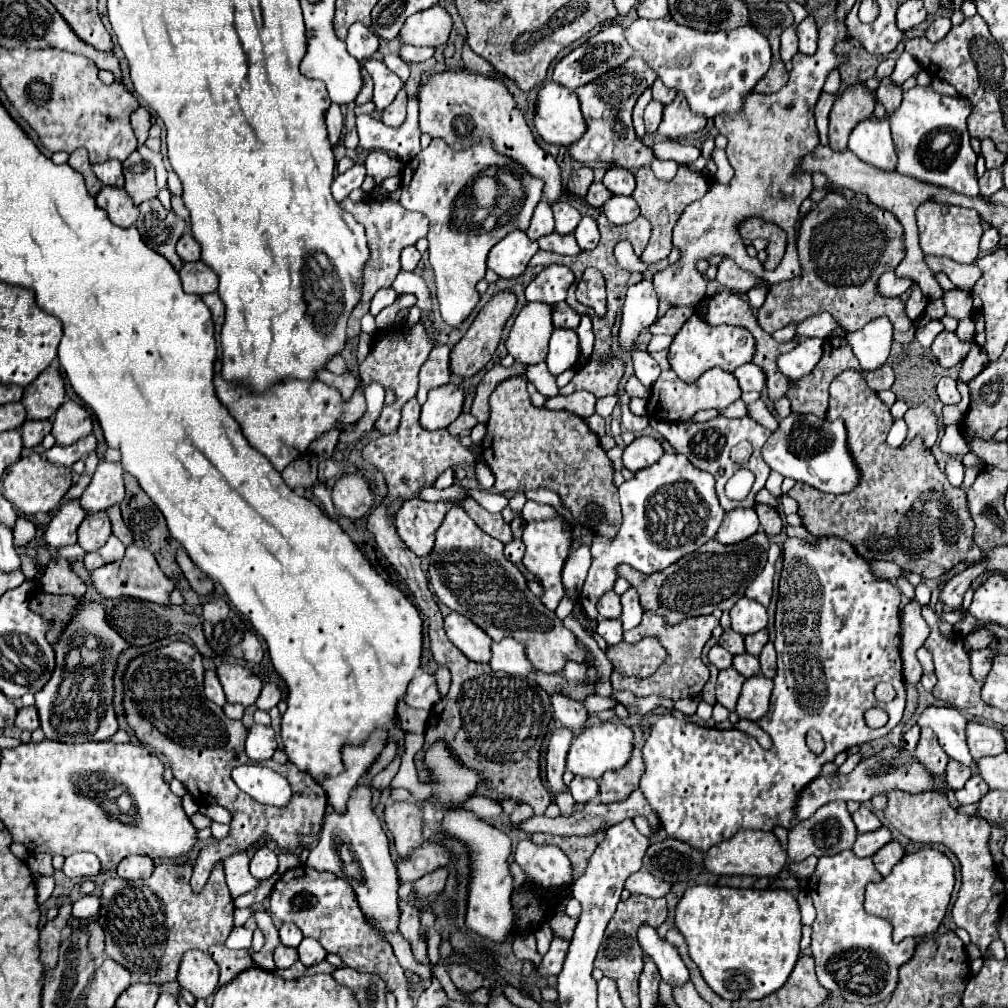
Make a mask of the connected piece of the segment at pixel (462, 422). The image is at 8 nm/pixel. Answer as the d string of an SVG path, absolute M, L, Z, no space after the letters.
M460 414L450 426L448 426L448 432L450 436L458 436L462 430L470 430L478 424L478 420L472 416L472 414Z

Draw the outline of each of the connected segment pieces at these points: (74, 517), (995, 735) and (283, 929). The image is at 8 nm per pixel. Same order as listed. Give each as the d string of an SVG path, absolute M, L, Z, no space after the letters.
M72 500L62 506L62 510L52 518L52 522L46 528L44 540L52 552L52 558L58 560L58 548L76 544L76 530L80 522L84 520L86 512L80 508L78 500Z
M968 722L966 736L968 736L968 748L976 760L984 756L996 756L996 754L1006 752L1006 740L1002 732L996 728Z
M284 922L282 926L280 926L280 942L282 944L286 944L286 946L298 946L300 942L302 942L302 932L298 930L298 926L296 924L292 924L292 922Z

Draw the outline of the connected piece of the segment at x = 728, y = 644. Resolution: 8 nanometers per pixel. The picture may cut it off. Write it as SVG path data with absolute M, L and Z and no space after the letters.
M732 628L722 632L722 638L718 644L722 648L726 648L730 654L742 654L744 652L744 638L738 632L734 632Z

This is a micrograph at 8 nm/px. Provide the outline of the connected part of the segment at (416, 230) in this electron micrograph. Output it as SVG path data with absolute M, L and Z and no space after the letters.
M346 198L346 200L340 202L340 206L346 212L350 212L360 224L366 226L368 248L370 248L370 260L364 264L364 270L362 270L362 296L360 296L360 302L350 312L348 328L346 328L348 342L356 344L356 336L360 334L360 318L368 312L372 296L380 288L392 286L396 274L400 272L400 252L402 252L402 248L416 244L420 238L424 238L428 234L428 220L426 220L426 216L422 216L418 212L410 212L410 210L402 208L400 202L394 202L390 198L386 198L386 200L366 198L362 202L352 202L350 198Z

